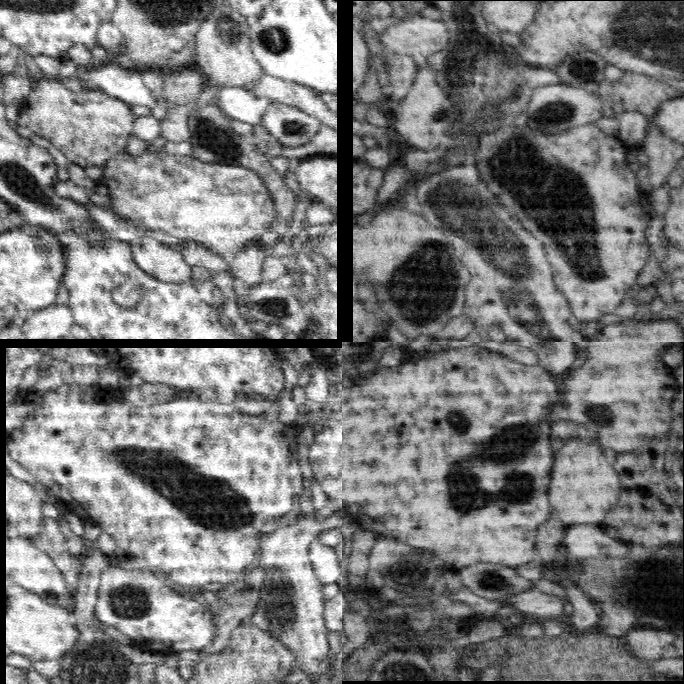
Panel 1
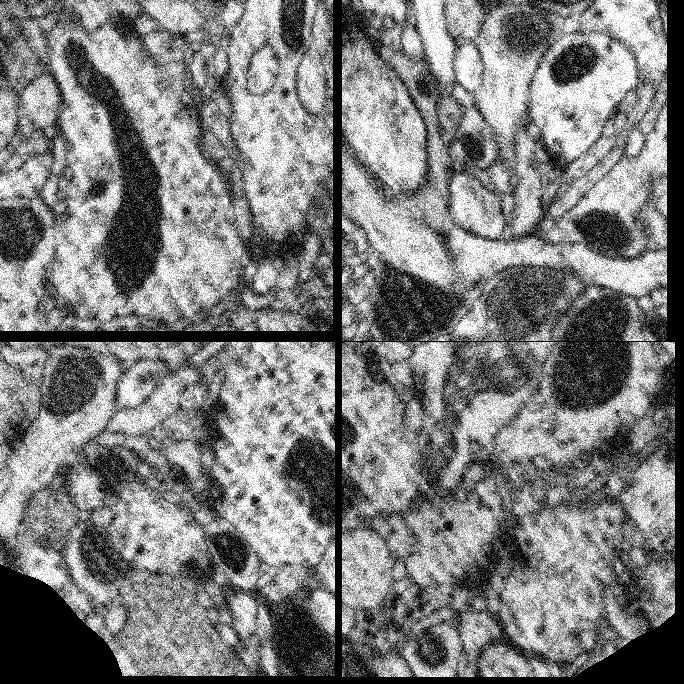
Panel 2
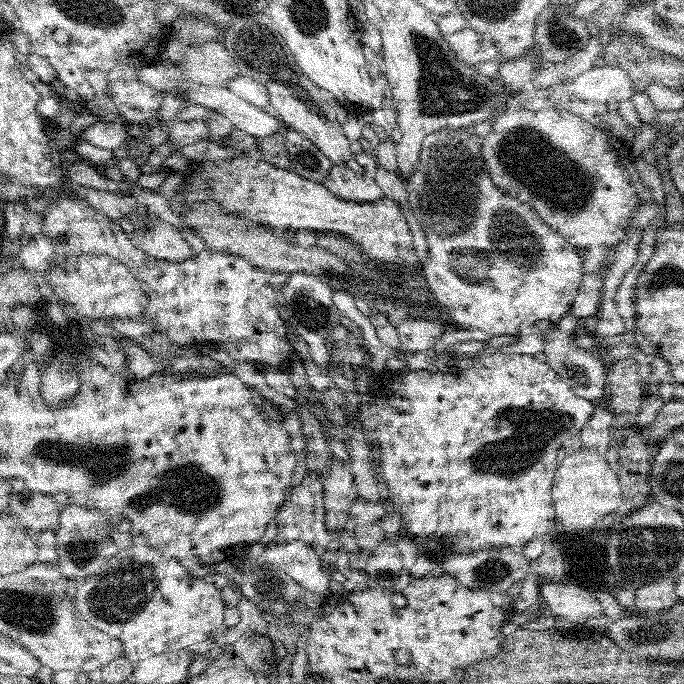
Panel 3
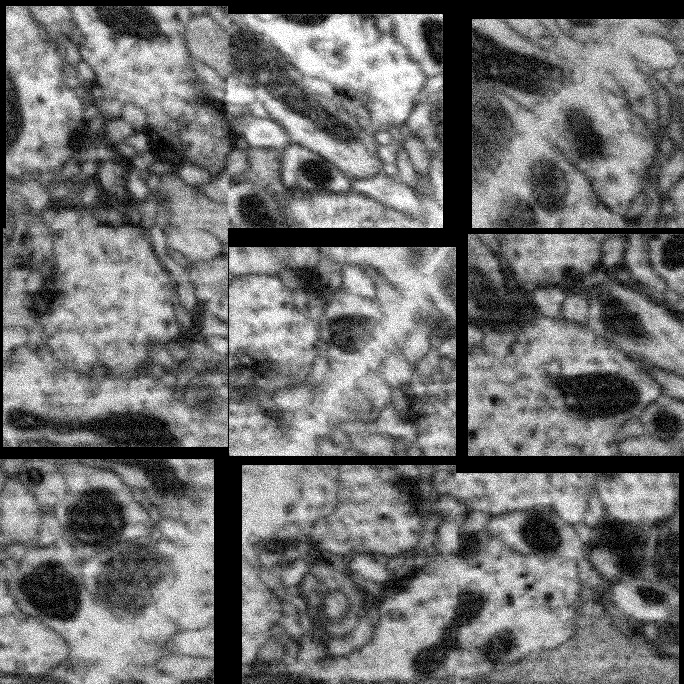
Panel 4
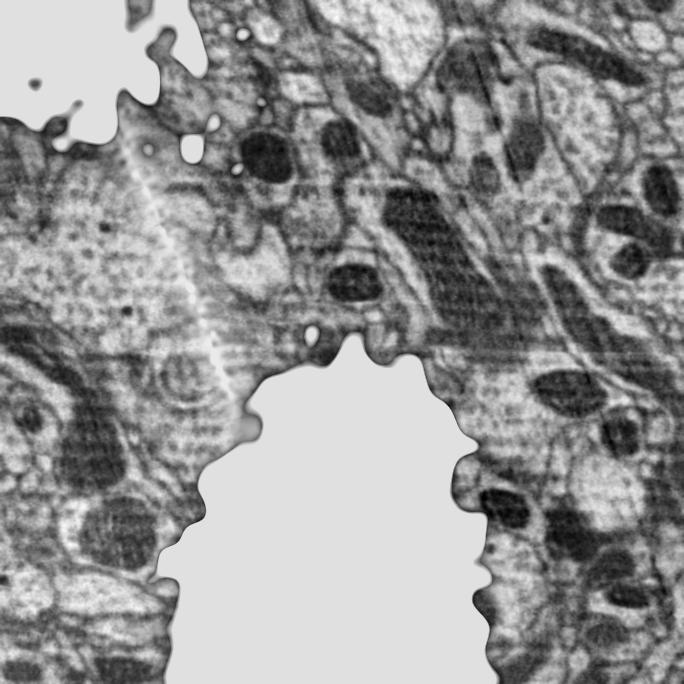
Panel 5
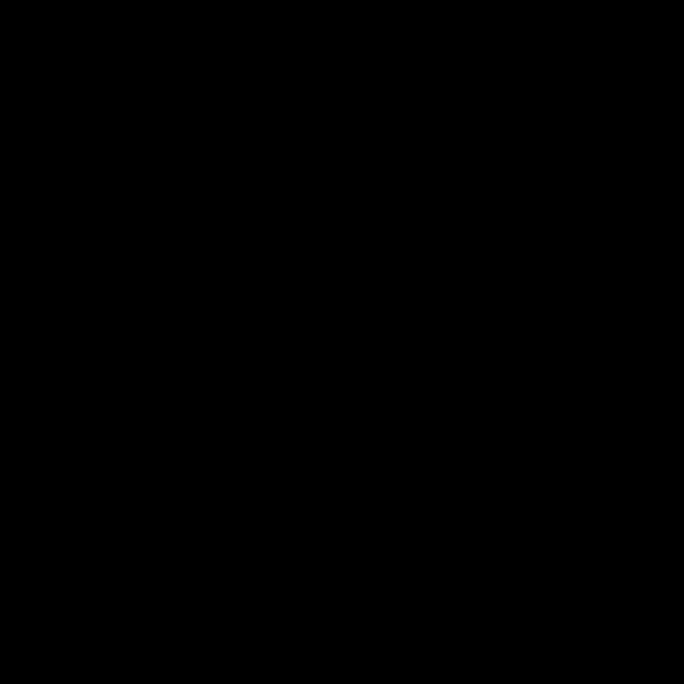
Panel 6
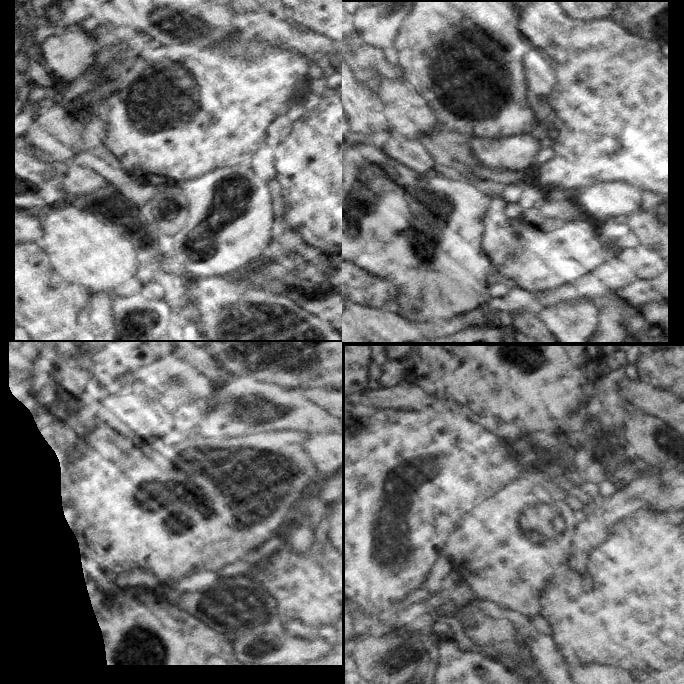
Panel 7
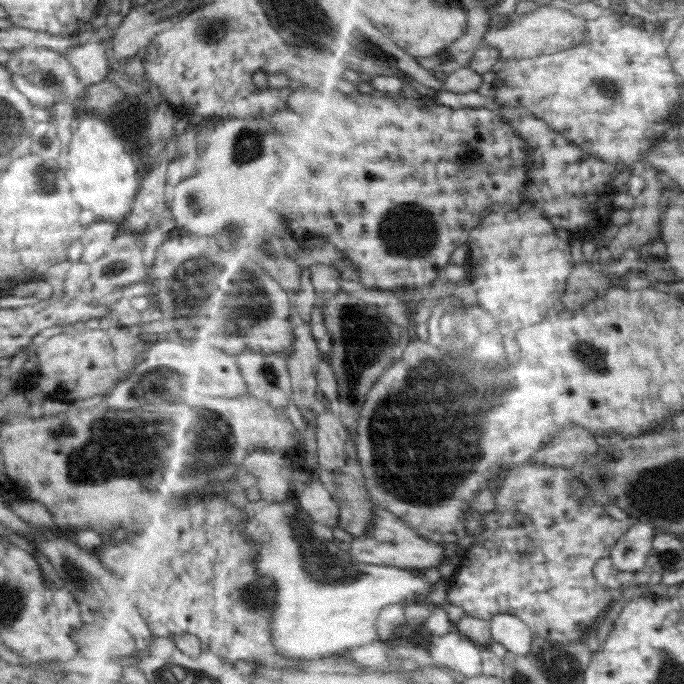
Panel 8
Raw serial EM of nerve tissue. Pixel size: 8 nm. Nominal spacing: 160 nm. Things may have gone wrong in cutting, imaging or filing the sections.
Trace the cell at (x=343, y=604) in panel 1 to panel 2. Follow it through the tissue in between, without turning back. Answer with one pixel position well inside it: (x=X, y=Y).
(x=134, y=423)

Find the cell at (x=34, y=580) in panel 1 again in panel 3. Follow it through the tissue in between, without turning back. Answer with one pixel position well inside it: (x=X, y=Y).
(x=7, y=548)

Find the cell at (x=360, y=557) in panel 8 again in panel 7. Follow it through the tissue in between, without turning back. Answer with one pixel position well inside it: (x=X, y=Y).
(x=514, y=153)

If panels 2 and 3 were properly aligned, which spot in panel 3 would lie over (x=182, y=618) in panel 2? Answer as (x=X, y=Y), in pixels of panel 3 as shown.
(x=513, y=658)

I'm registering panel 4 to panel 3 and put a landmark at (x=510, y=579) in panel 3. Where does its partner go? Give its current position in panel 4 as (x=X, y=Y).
(x=560, y=565)

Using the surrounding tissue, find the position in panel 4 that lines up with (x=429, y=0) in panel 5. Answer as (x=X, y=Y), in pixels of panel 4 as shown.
(x=400, y=35)

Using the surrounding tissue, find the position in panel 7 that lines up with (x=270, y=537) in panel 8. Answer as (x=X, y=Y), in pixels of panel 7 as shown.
(x=375, y=200)

